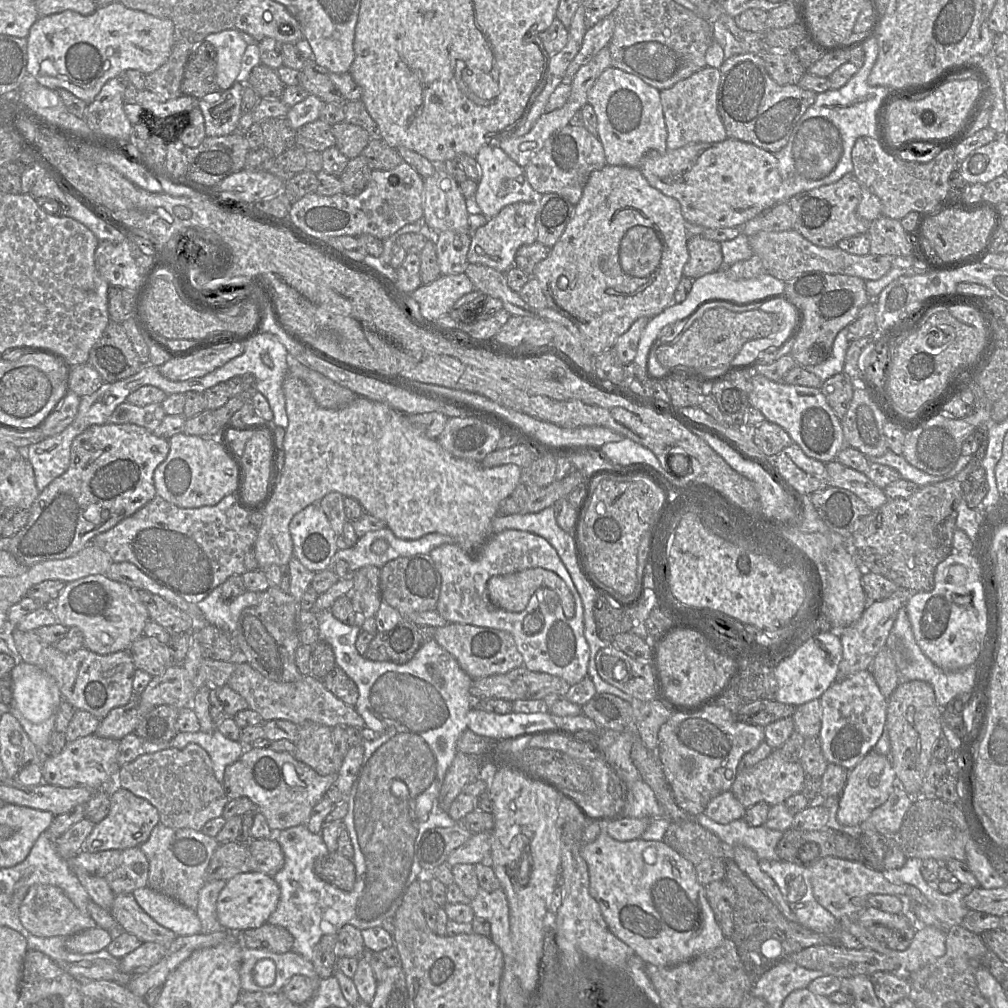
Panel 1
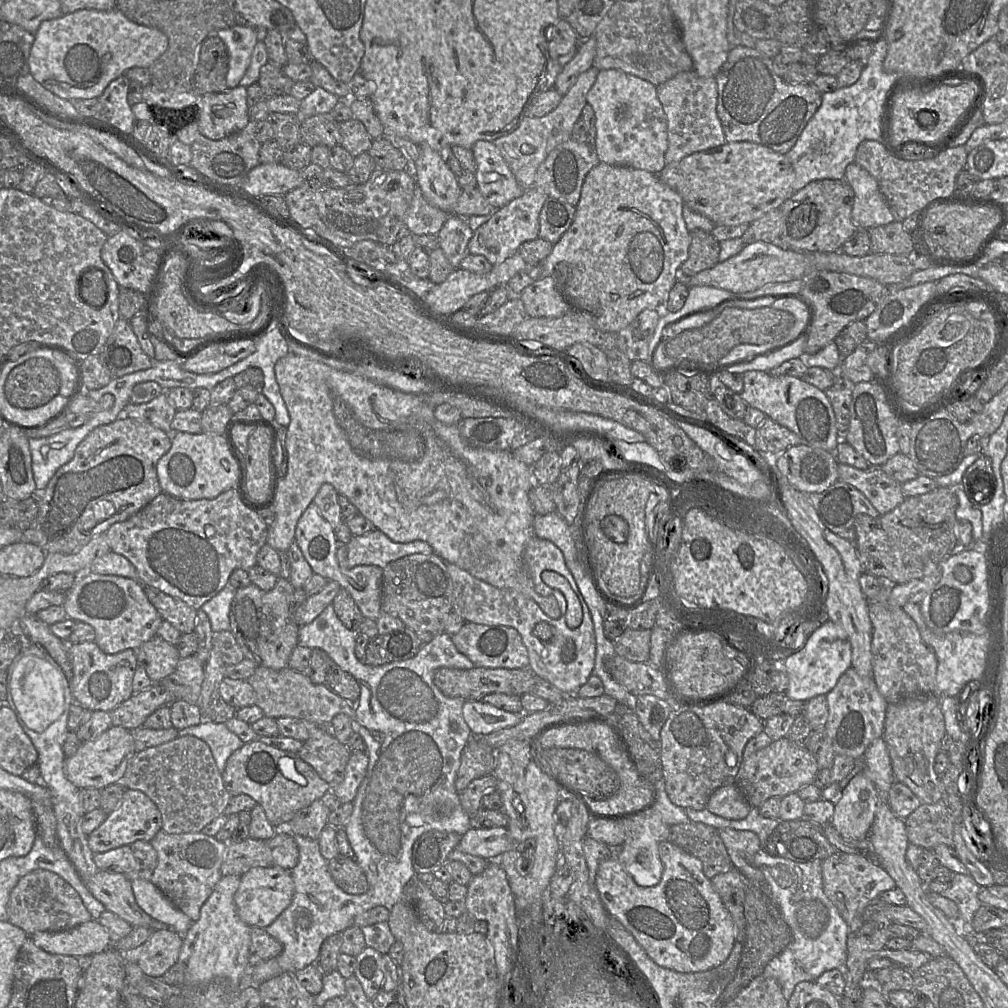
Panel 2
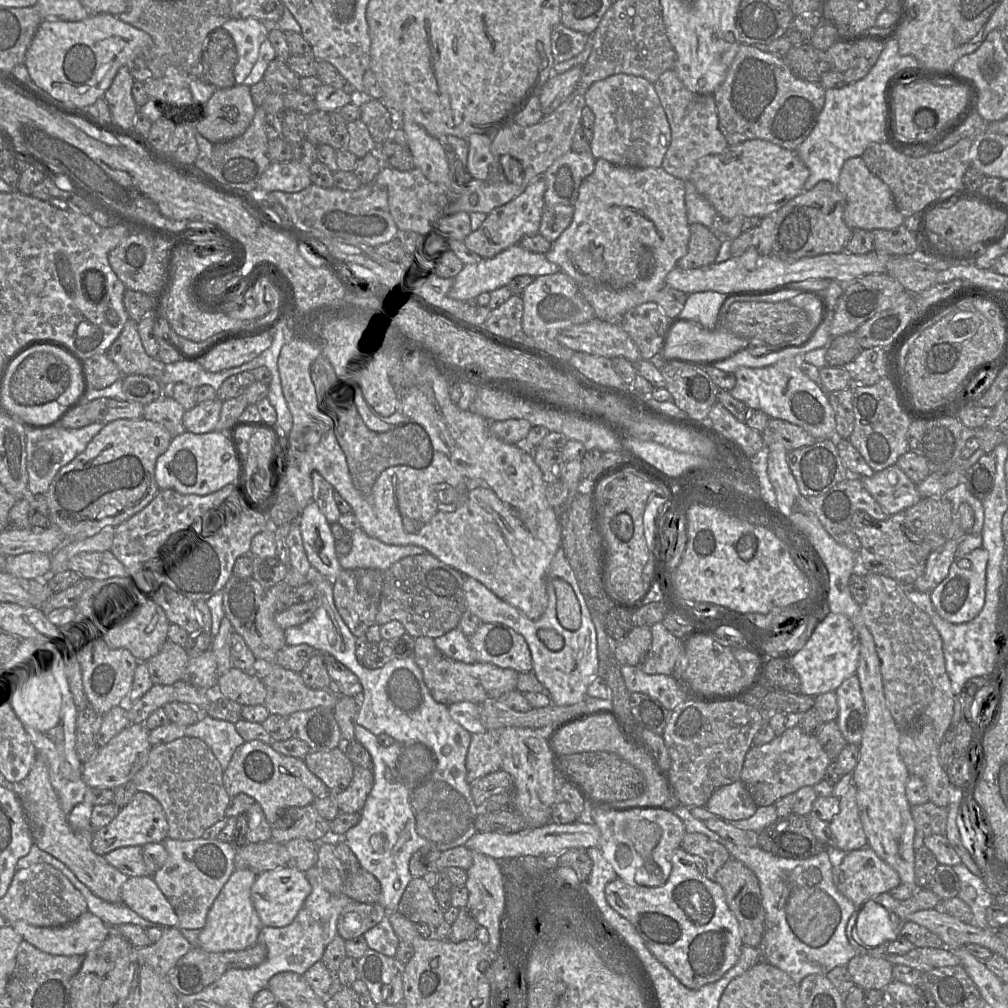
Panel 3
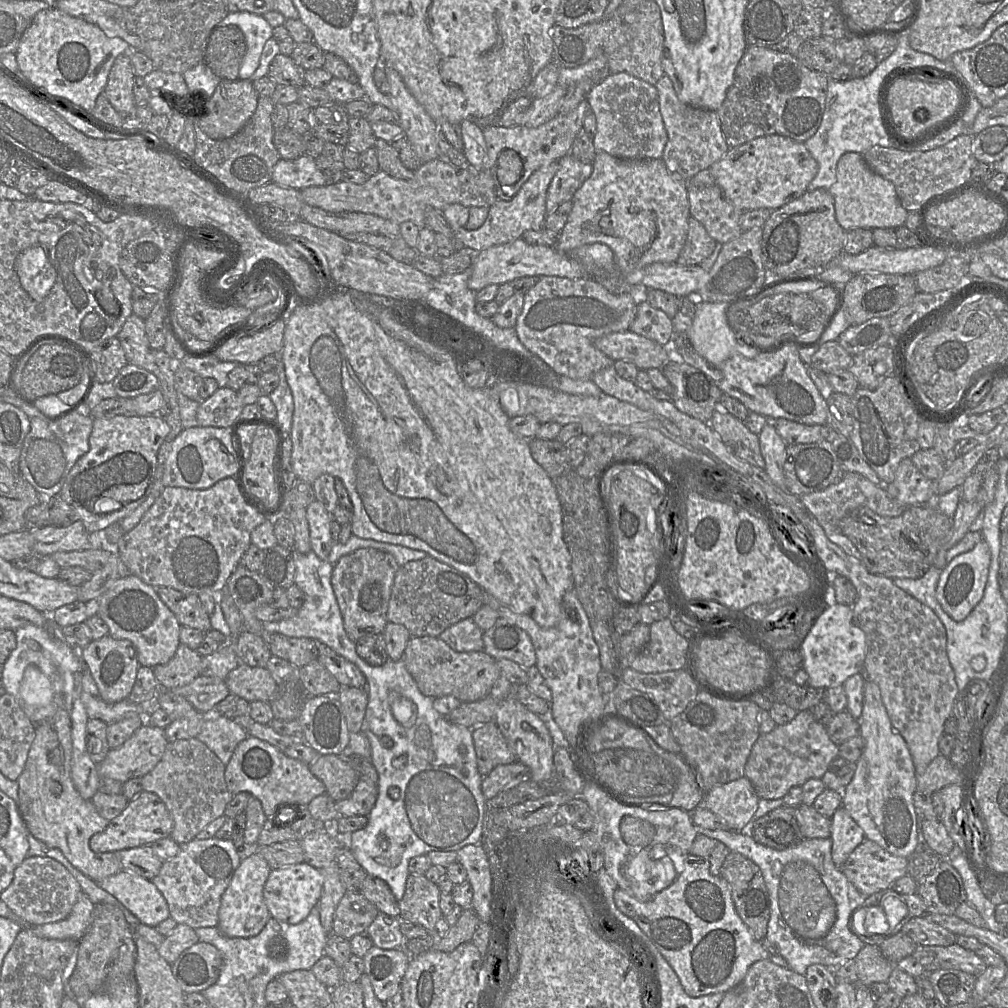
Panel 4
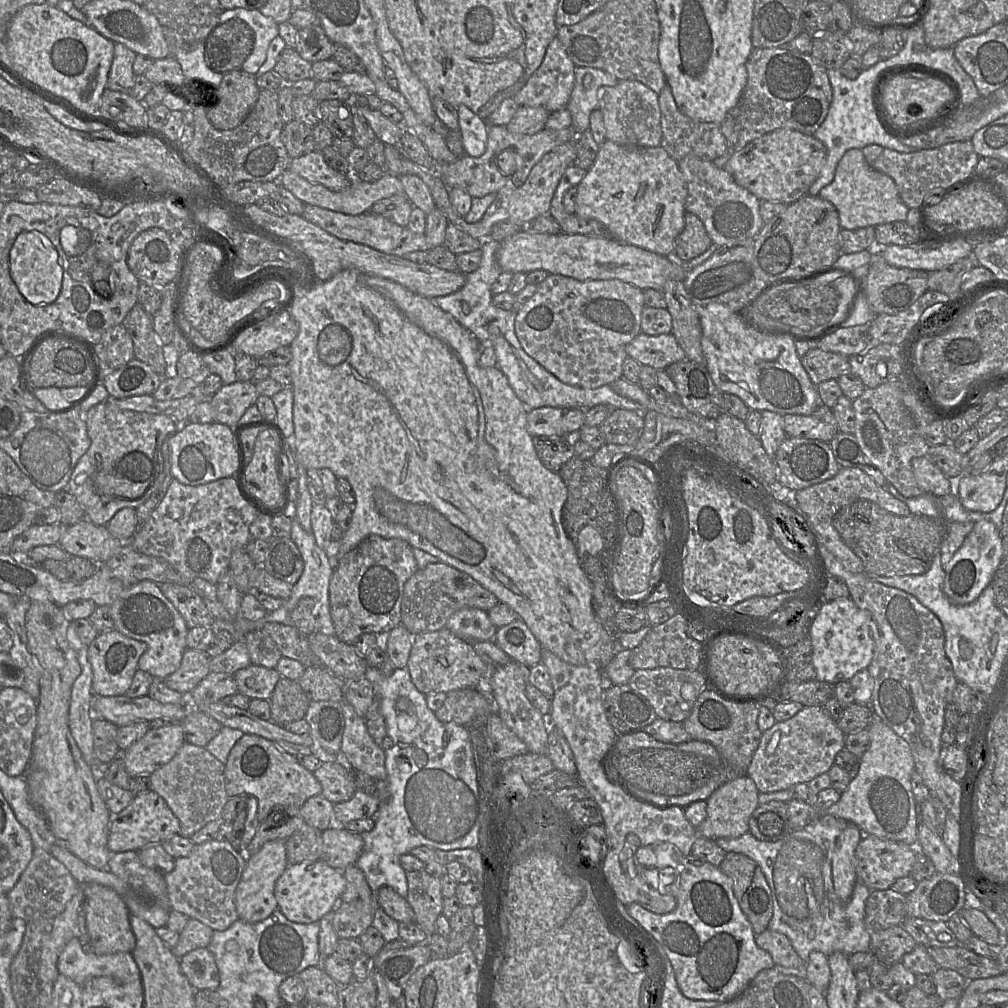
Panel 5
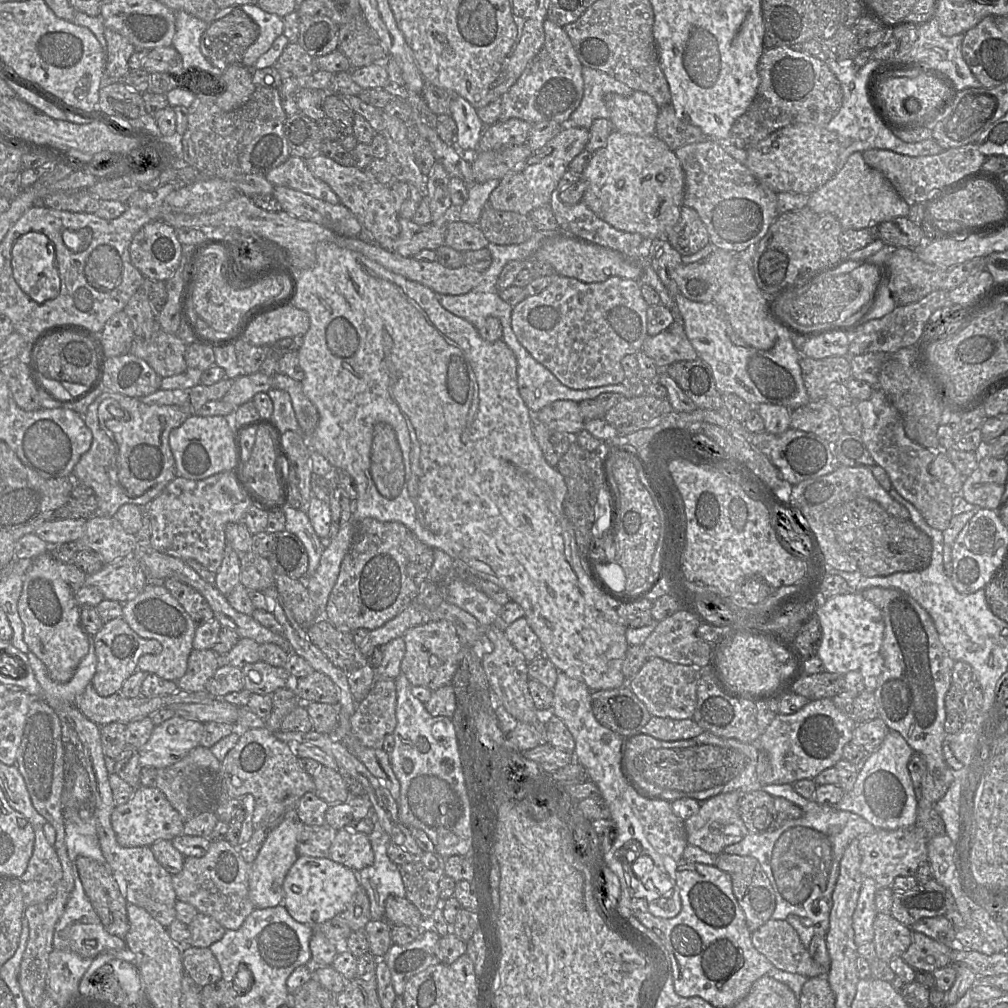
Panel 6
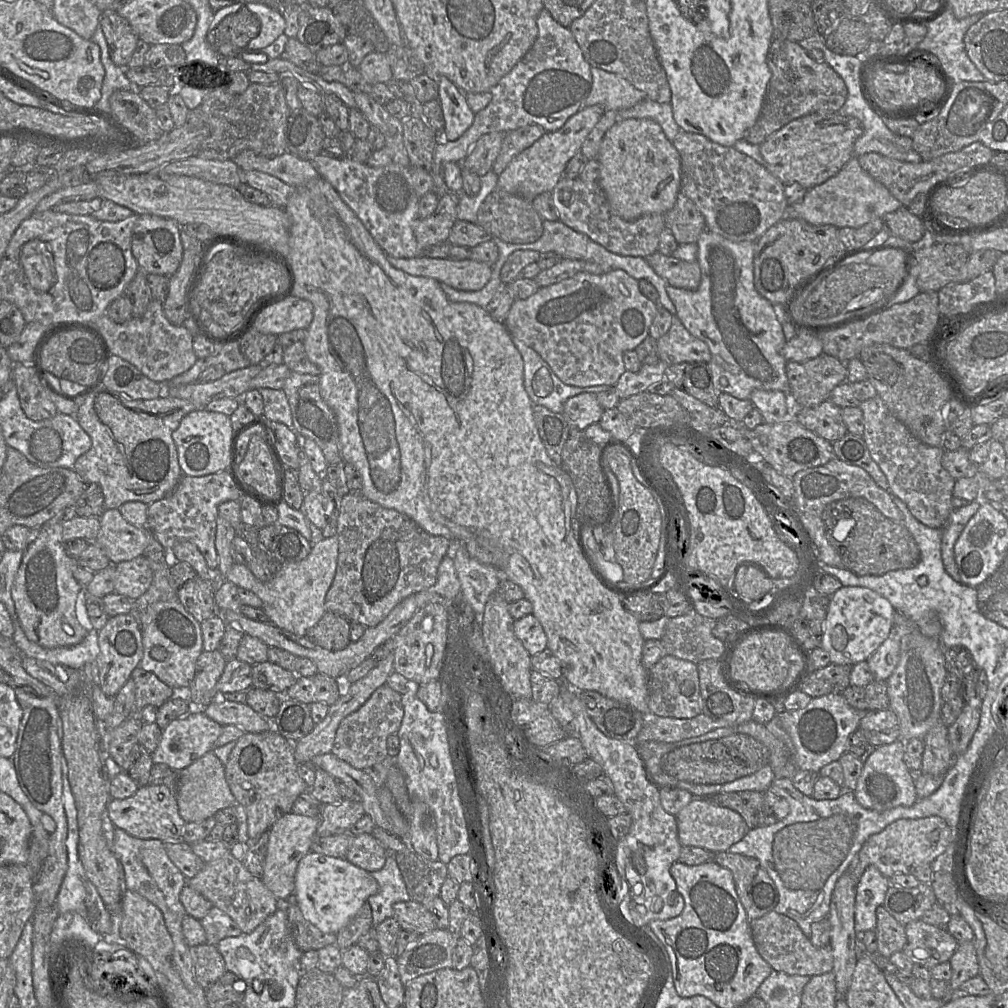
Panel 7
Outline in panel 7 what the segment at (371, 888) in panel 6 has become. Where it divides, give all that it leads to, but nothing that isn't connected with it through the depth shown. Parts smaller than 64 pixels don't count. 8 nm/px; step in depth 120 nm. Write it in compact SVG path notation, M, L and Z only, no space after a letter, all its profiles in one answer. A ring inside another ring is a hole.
M388 853L383 868L371 874L379 885L378 892L367 900L372 911L372 925L376 927L385 919L393 917L393 905L396 902L408 901L411 898L394 854Z

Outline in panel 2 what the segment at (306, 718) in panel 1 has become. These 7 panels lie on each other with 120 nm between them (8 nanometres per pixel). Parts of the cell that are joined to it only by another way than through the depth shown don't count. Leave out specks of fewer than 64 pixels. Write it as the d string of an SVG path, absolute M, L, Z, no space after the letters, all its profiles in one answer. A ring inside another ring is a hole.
M258 666L254 674L247 679L256 693L256 703L265 716L272 718L294 717L304 719L321 726L329 726L339 713L355 718L355 705L333 692L326 684L314 684L304 672L289 667L281 670Z

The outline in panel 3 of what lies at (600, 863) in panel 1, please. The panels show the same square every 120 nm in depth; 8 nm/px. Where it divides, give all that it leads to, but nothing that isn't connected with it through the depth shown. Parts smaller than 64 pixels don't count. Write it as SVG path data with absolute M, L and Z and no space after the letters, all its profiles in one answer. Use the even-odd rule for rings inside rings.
M683 848L671 857L672 871L663 886L630 886L621 879L608 883L605 897L608 904L636 928L651 953L684 986L698 989L719 980L737 962L743 946L740 925L729 909L722 887L706 877L706 862Z

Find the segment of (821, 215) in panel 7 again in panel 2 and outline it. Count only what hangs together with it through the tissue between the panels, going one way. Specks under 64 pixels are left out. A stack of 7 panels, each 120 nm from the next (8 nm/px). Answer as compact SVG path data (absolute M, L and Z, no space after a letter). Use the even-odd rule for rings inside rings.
M852 162L844 180L854 191L851 218L858 228L868 230L895 221L876 179L866 169Z

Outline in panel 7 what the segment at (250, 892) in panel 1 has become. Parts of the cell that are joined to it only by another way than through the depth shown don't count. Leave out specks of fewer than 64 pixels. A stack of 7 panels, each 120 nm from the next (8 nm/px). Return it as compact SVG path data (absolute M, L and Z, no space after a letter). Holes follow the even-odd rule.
M311 850L298 863L292 898L309 922L324 933L337 934L378 890L379 885L370 872L346 858Z

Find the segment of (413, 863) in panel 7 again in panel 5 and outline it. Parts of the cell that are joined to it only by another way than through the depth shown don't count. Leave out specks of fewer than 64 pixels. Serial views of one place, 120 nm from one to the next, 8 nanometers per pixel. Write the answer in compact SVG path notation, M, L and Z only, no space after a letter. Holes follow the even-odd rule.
M424 869L406 872L407 902L414 912L414 922L428 935L436 933L436 920L442 914L441 880Z

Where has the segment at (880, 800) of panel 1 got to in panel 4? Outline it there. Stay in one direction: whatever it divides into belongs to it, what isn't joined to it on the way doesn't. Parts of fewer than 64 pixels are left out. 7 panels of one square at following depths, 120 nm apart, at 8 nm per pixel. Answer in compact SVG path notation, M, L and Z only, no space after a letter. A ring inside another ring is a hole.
M842 806L834 812L830 820L832 860L837 868L842 868L852 851L867 838L863 829Z

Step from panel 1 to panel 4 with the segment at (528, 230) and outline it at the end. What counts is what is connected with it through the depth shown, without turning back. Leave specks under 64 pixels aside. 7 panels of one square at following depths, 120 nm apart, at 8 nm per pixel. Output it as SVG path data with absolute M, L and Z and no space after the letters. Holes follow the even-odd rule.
M553 161L536 170L523 184L518 193L509 200L499 200L492 204L486 220L478 229L467 230L465 227L453 229L455 239L459 240L473 254L489 247L505 244L521 238L528 230L543 228L546 211L548 187L559 167L558 161Z

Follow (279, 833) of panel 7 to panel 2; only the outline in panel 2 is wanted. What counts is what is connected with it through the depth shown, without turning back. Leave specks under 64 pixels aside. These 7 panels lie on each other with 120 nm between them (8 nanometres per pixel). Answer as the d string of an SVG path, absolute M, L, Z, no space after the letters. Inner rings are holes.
M239 875L222 876L203 904L200 918L184 934L177 962L183 966L185 987L205 986L215 979L239 982L248 971L251 927L240 919L234 902L240 881Z

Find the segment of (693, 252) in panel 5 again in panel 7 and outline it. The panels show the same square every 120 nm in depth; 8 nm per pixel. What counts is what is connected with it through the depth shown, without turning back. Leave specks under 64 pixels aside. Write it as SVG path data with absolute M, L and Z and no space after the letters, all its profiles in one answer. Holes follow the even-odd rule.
M679 192L674 206L663 214L665 228L668 229L678 244L696 243L706 230L703 215L694 202Z

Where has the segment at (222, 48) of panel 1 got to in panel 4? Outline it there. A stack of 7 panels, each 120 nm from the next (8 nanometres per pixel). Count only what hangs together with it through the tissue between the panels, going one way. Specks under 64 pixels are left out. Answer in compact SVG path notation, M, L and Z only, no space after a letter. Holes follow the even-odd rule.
M229 12L217 26L237 25L245 35L247 50L240 66L239 79L249 79L260 63L265 43L273 36L273 27L262 15Z

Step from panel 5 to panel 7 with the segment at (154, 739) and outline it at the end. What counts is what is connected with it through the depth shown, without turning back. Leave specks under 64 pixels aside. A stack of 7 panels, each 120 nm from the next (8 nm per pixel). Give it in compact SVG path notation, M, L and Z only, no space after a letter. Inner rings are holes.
M193 709L187 715L171 721L162 729L157 748L151 753L154 764L163 763L179 772L215 747L223 726L210 719L202 709Z

